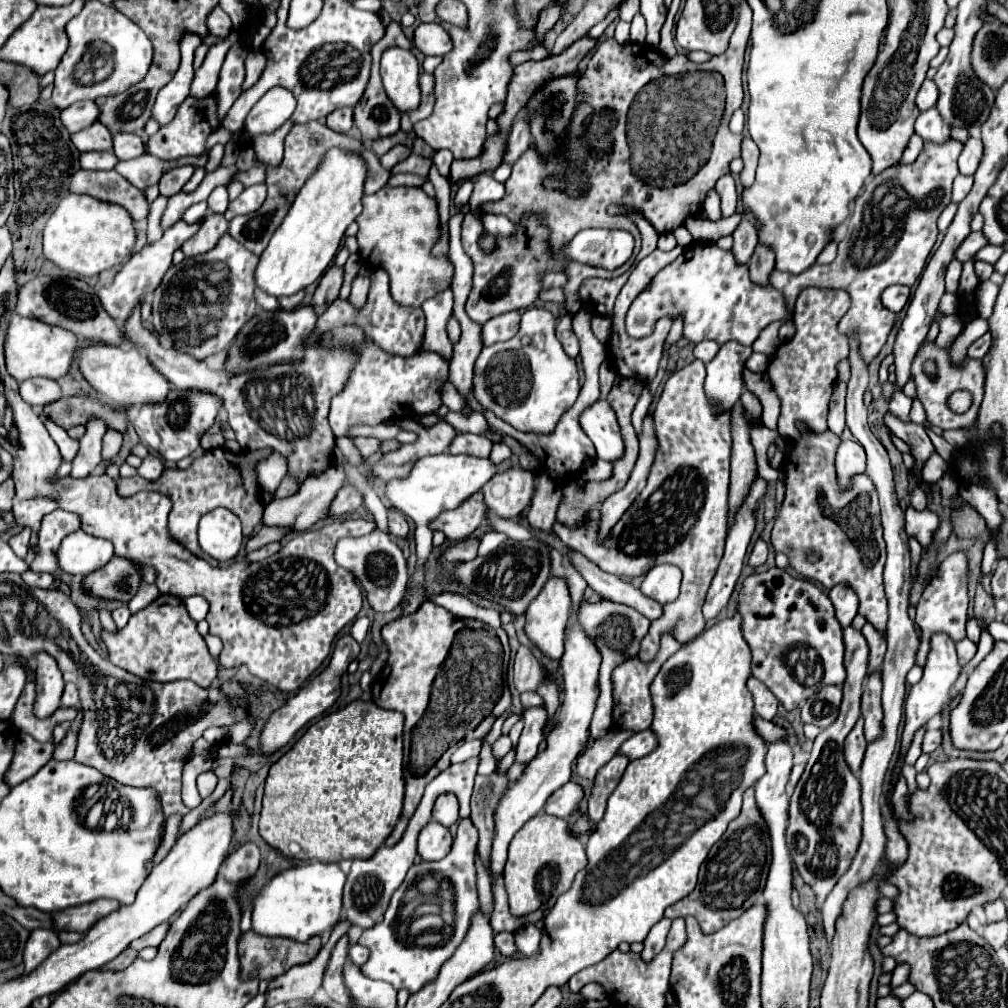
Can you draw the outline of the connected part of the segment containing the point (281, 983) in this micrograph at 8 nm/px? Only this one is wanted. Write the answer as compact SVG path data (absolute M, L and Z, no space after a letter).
M347 920L337 922L337 926L331 930L329 940L323 944L323 948L319 950L317 958L313 958L313 962L293 966L285 974L281 974L281 978L271 980L267 986L267 1006L279 1004L279 1002L313 998L313 994L321 988L331 950L335 948L337 940L347 934L349 928L351 928L351 922L347 922Z

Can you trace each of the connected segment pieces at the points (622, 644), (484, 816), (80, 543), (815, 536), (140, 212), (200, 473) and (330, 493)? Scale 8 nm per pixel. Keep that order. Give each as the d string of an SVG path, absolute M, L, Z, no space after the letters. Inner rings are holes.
M599 600L595 604L581 604L579 612L577 612L579 622L585 626L587 634L593 638L593 642L597 642L597 648L601 650L603 662L601 662L601 672L599 672L599 686L601 686L601 694L597 700L597 710L591 722L591 736L593 738L601 738L609 732L611 726L611 708L613 708L613 698L611 698L611 672L615 666L619 666L621 662L625 662L625 658L633 658L639 652L639 642L641 638L647 634L649 630L649 620L639 614L637 610L625 606L625 604L617 604L611 600Z
M475 776L475 790L471 798L471 822L479 832L479 854L487 868L489 862L489 842L493 836L493 806L497 806L497 794L507 786L507 776Z
M83 530L69 534L57 550L59 568L69 574L89 574L113 558L113 544Z
M807 426L799 430L797 440L787 440L787 454L783 460L783 474L785 474L785 502L775 518L775 526L771 530L771 546L775 552L781 552L789 558L789 566L825 588L833 588L837 584L847 584L859 598L859 614L867 618L869 624L881 634L887 632L887 602L881 582L881 570L885 566L885 542L883 542L883 530L881 530L881 518L879 518L879 498L875 484L867 474L857 474L851 478L851 488L841 490L835 474L835 454L839 448L839 436L831 430L825 432L813 432ZM805 550L817 550L821 554L821 560L815 564L809 564L803 556Z
M77 170L71 176L69 192L89 194L97 200L119 204L131 214L133 222L141 222L149 214L149 202L145 198L145 192L135 188L131 182L127 182L119 174L113 174L113 170L109 172Z
M221 448L207 450L205 456L197 458L187 470L169 470L167 468L165 474L155 482L149 482L141 476L119 478L117 492L123 498L130 497L139 490L155 490L155 492L161 492L161 494L169 496L171 502L173 502L173 510L169 514L171 536L175 540L179 540L179 544L189 548L195 556L205 558L213 566L219 566L211 556L207 556L199 548L199 544L197 544L197 524L199 524L203 514L223 506L239 518L243 535L249 536L253 532L253 528L261 522L261 502L259 502L259 484L257 484L257 478L255 478L255 464L271 452L273 450L255 450L255 452L243 450L241 454L233 454L225 448L223 450Z
M331 466L329 470L307 478L295 496L273 500L269 506L265 506L263 522L267 526L273 526L273 524L277 524L277 526L293 526L295 532L307 530L307 528L315 526L317 522L321 522L321 520L325 520L329 516L329 504L333 502L333 498L337 496L337 492L343 486L345 486L345 472L343 472L343 468L341 466Z

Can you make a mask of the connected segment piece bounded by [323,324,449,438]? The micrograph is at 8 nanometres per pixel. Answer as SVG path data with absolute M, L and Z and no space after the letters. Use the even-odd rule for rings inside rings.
M339 326L323 338L331 340L335 346L351 346L357 354L357 362L345 382L345 388L331 402L329 424L337 438L341 438L353 424L381 424L385 420L395 420L403 416L427 416L437 412L441 402L441 388L449 380L449 364L447 360L429 350L419 350L413 356L387 354L373 340L369 340L357 326ZM429 386L429 388L417 388Z

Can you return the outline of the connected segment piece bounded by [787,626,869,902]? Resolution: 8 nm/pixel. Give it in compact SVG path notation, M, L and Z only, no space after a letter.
M847 626L843 630L845 642L845 670L843 702L837 720L825 728L813 744L807 768L791 796L789 804L789 826L787 826L787 848L793 854L793 864L799 876L817 890L817 898L825 902L837 880L847 872L851 860L861 842L861 784L859 778L849 770L843 756L843 740L853 730L859 718L859 704L863 692L863 680L867 674L869 646L859 630Z

